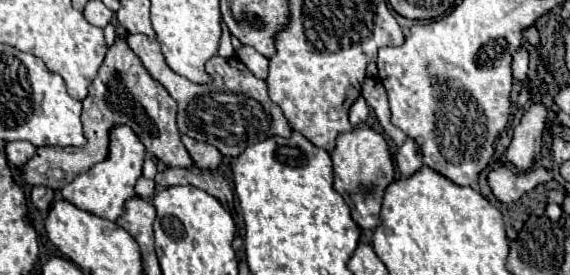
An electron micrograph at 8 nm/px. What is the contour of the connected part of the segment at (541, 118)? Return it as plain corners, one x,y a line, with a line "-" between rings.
537,102
529,106
519,122
519,126
513,132
513,140
505,152
507,160
519,168
519,170
529,170
535,160
541,156
541,136
547,126
547,108

